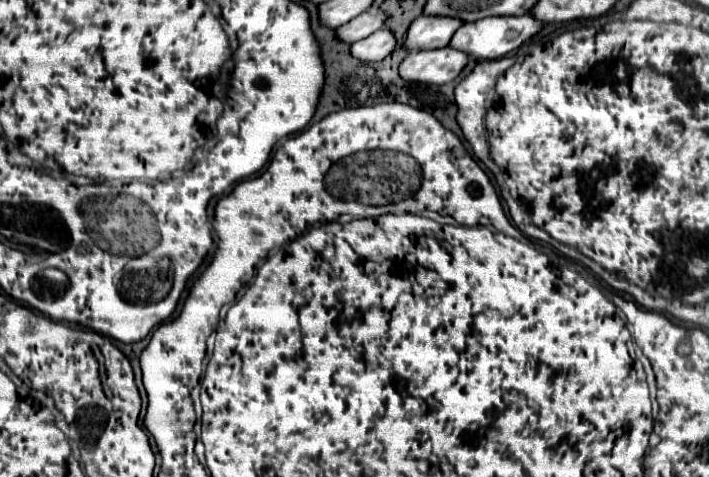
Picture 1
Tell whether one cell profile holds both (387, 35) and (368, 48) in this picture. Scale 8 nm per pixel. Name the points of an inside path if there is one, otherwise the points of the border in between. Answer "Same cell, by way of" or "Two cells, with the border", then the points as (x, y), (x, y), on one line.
Same cell, by way of (378, 42)

